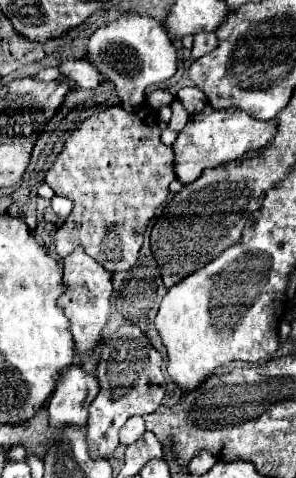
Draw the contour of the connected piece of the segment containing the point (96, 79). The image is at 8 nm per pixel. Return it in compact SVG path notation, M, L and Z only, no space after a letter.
M69 60L69 62L63 62L59 68L61 68L61 74L79 88L93 90L103 82L97 68L93 68L93 64L87 60Z

